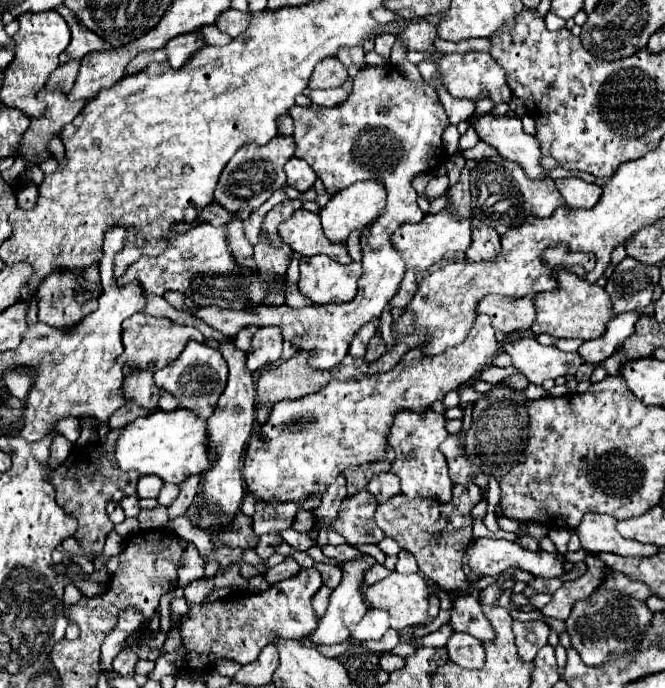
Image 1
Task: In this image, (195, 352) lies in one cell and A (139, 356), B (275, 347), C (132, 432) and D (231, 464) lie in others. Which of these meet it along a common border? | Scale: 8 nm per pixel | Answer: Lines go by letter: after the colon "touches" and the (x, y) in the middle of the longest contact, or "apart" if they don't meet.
A: touches (180, 352)
B: apart
C: touches (194, 412)
D: touches (225, 384)

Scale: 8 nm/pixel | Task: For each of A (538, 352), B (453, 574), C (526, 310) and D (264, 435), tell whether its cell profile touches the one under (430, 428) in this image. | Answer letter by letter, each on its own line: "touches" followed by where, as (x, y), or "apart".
A: apart
B: touches (431, 498)
C: apart
D: touches (399, 413)

